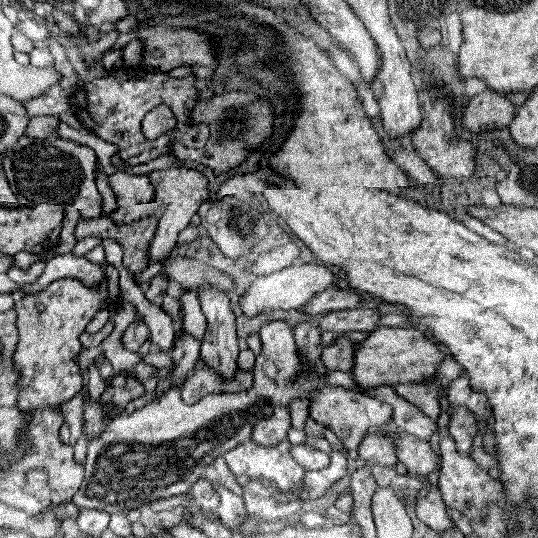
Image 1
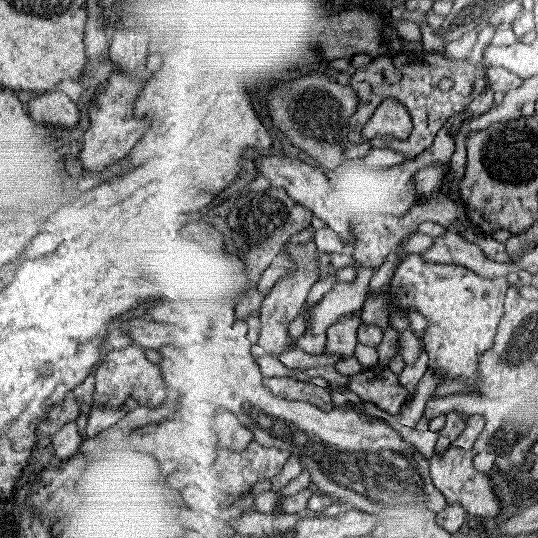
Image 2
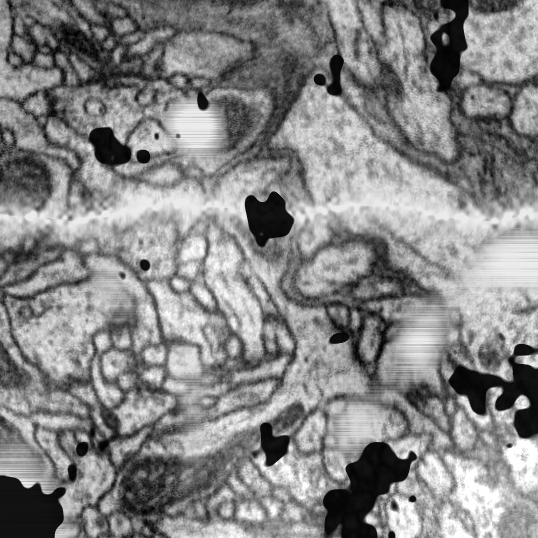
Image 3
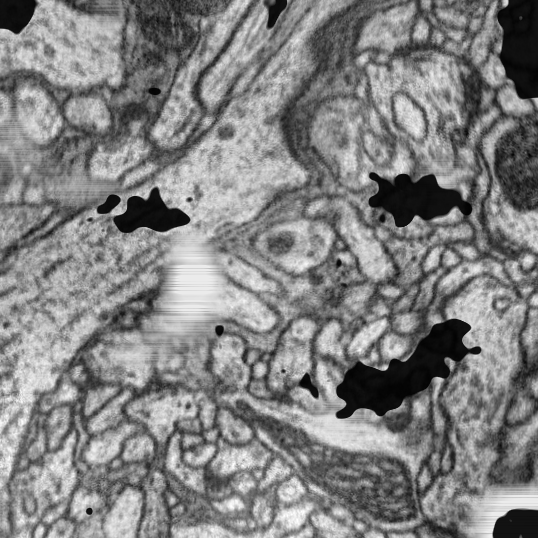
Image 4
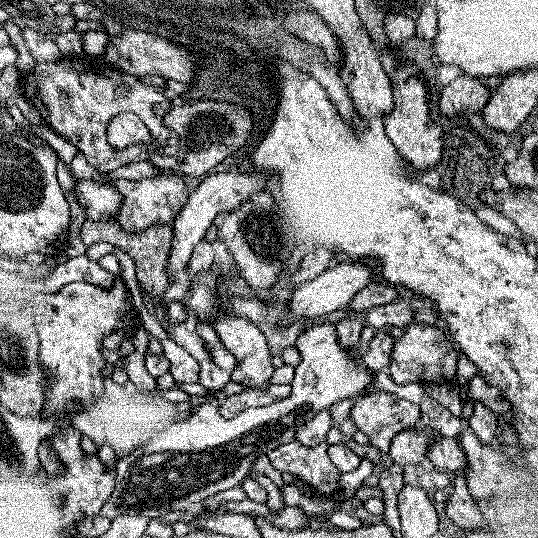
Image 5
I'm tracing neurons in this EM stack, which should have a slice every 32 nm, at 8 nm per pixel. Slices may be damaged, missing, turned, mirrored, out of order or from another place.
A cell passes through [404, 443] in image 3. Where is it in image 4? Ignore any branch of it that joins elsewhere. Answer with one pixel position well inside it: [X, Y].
[142, 449]

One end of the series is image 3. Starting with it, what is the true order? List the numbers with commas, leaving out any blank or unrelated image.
3, 2, 5, 1, 4

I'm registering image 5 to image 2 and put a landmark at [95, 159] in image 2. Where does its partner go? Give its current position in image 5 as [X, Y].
[424, 152]

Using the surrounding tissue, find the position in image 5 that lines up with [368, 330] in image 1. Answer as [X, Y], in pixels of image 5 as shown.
[401, 327]

